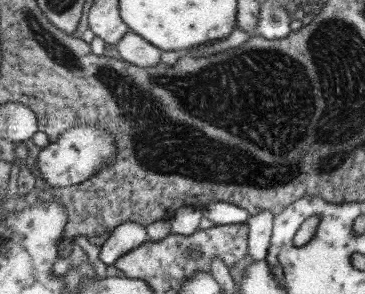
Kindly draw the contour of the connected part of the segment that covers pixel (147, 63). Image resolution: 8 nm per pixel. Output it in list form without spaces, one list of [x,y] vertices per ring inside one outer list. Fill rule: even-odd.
[[[133,31],[117,44],[117,51],[121,59],[138,67],[149,68],[162,63],[163,51]]]

